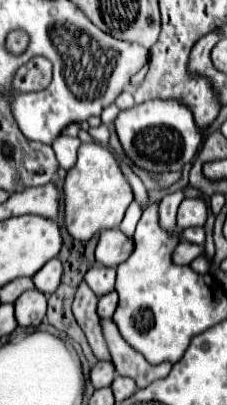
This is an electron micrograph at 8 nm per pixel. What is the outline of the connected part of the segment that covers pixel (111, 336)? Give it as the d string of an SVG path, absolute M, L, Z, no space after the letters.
M103 321L103 333L107 339L107 347L113 357L113 365L119 375L131 377L137 389L145 389L149 383L163 379L171 371L171 363L151 365L141 353L131 349L119 335L113 321Z

